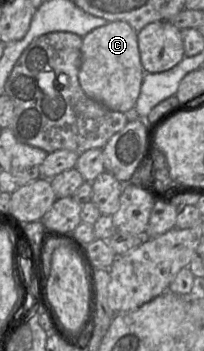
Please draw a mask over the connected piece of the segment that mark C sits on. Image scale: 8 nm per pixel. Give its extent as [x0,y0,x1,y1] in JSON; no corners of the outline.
[78,22,144,113]

